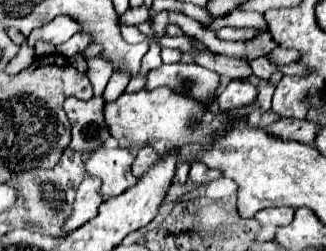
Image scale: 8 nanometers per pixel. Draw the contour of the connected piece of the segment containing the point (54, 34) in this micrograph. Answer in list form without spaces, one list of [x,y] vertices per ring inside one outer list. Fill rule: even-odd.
[[[57,16],[57,18],[51,20],[49,24],[45,24],[43,28],[35,30],[35,32],[29,36],[27,44],[33,46],[33,42],[35,42],[37,38],[41,38],[41,40],[53,44],[53,46],[59,46],[59,44],[67,42],[67,40],[69,40],[73,34],[77,34],[77,32],[81,32],[81,26],[77,24],[77,20],[73,20],[71,16]]]

